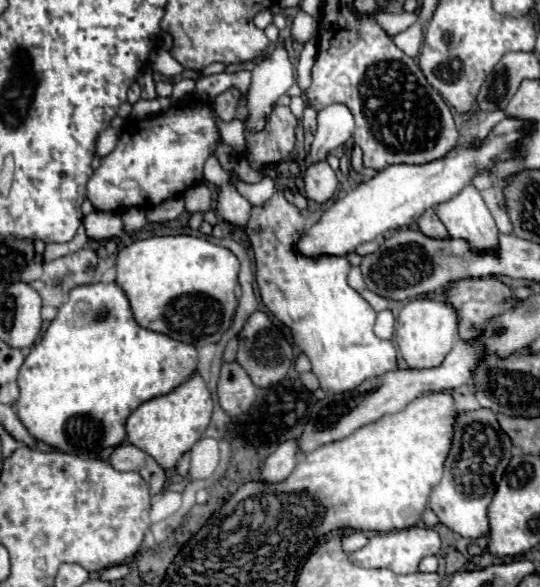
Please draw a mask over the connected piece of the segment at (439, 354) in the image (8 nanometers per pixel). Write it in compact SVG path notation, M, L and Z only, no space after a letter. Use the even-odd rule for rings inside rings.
M412 299L408 301L396 323L396 341L400 347L400 353L408 367L436 367L444 361L452 345L456 343L456 327L458 327L458 315L456 309L448 301L440 299Z

